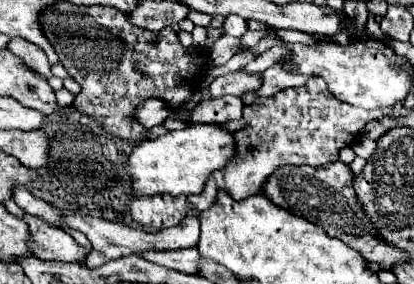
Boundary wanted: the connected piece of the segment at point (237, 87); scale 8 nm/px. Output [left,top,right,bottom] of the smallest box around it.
[208,71,258,97]

